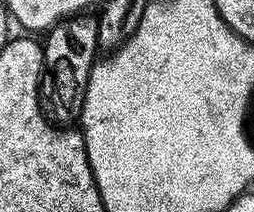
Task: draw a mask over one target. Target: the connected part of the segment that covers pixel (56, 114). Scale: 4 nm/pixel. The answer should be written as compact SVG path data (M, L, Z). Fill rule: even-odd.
M89 17L62 19L49 28L43 39L45 65L39 76L39 98L46 119L57 125L73 125L81 118L81 106L87 93L87 81L99 58L97 24Z

